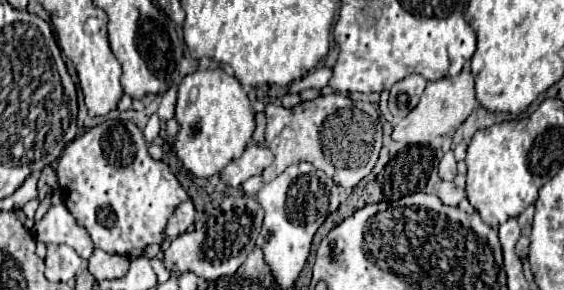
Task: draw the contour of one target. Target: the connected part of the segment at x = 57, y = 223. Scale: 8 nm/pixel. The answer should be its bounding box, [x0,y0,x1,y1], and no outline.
[34,203,94,261]

